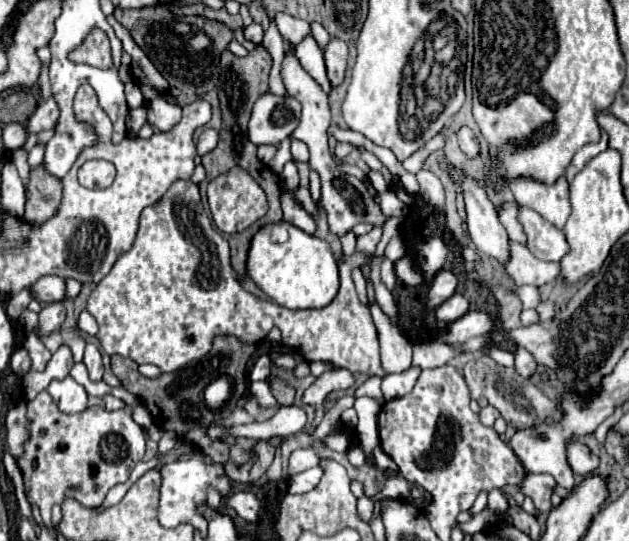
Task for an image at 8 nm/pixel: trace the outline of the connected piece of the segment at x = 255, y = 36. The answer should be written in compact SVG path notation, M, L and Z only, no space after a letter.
M251 24L251 26L247 26L245 28L245 38L247 40L251 40L253 44L261 44L261 40L263 40L263 28L261 28L261 24Z

